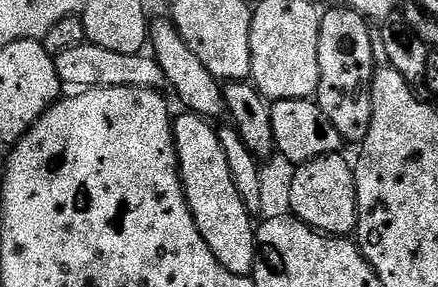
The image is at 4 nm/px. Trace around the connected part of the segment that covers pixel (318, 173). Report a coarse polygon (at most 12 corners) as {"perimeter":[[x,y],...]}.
{"perimeter":[[344,156],[300,166],[291,213],[322,235],[357,228],[357,179]]}

